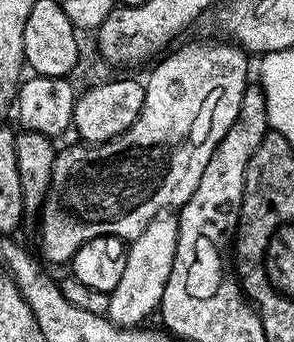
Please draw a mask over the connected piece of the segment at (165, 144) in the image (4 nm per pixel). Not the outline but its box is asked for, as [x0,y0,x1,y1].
[37,41,249,265]

